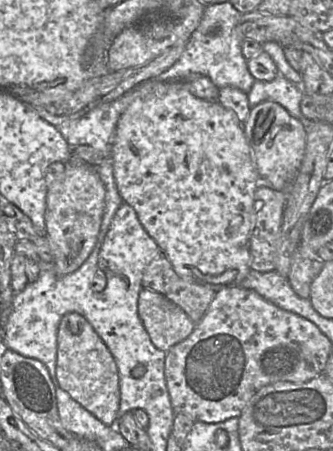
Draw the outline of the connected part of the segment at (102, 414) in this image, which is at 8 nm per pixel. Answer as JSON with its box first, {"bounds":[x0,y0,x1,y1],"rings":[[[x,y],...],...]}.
{"bounds":[56,312,120,427],"rings":[[[76,312],[65,314],[57,331],[56,378],[72,399],[78,402],[98,420],[109,427],[115,427],[120,415],[120,388],[116,362],[110,350],[95,332],[85,317]]]}

